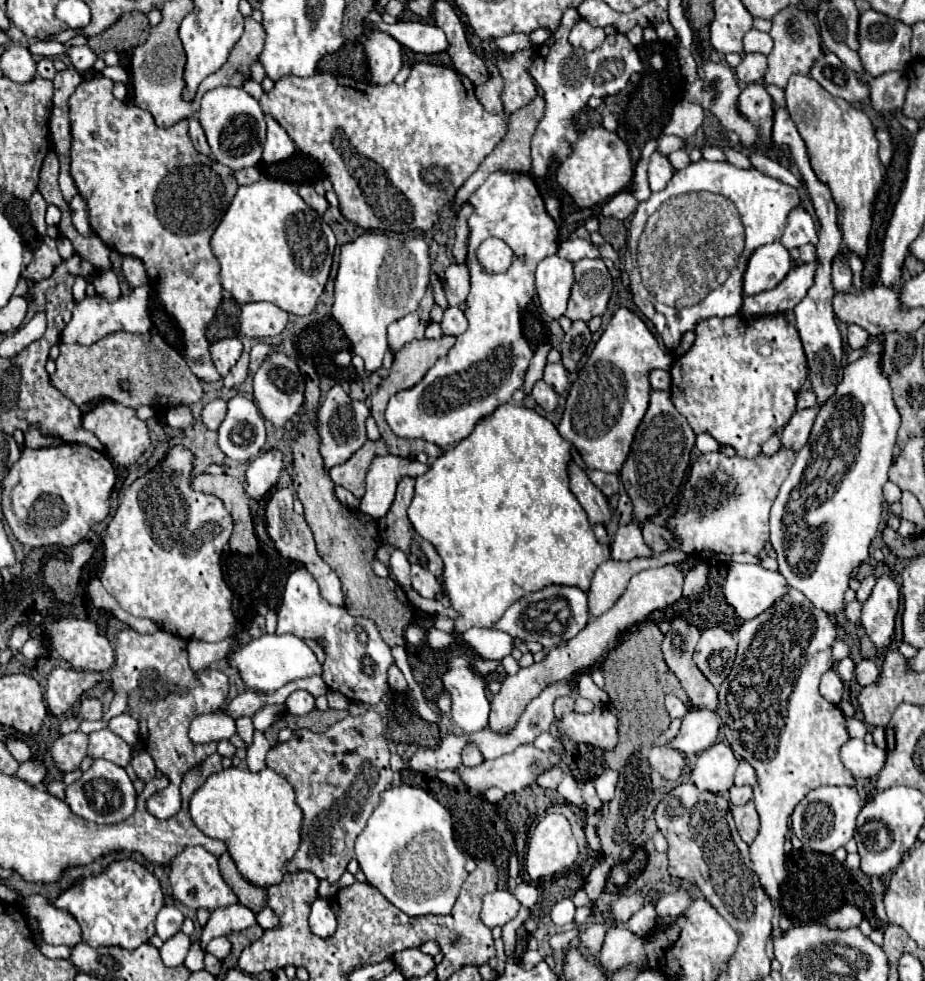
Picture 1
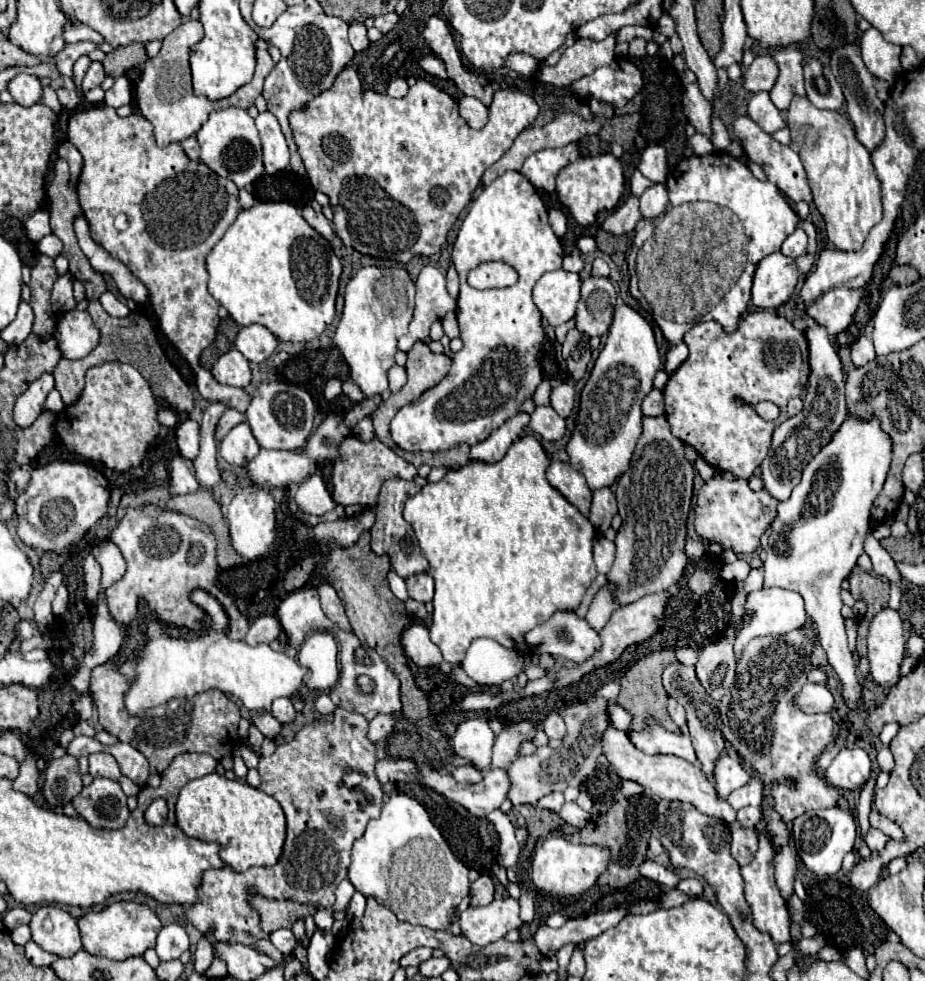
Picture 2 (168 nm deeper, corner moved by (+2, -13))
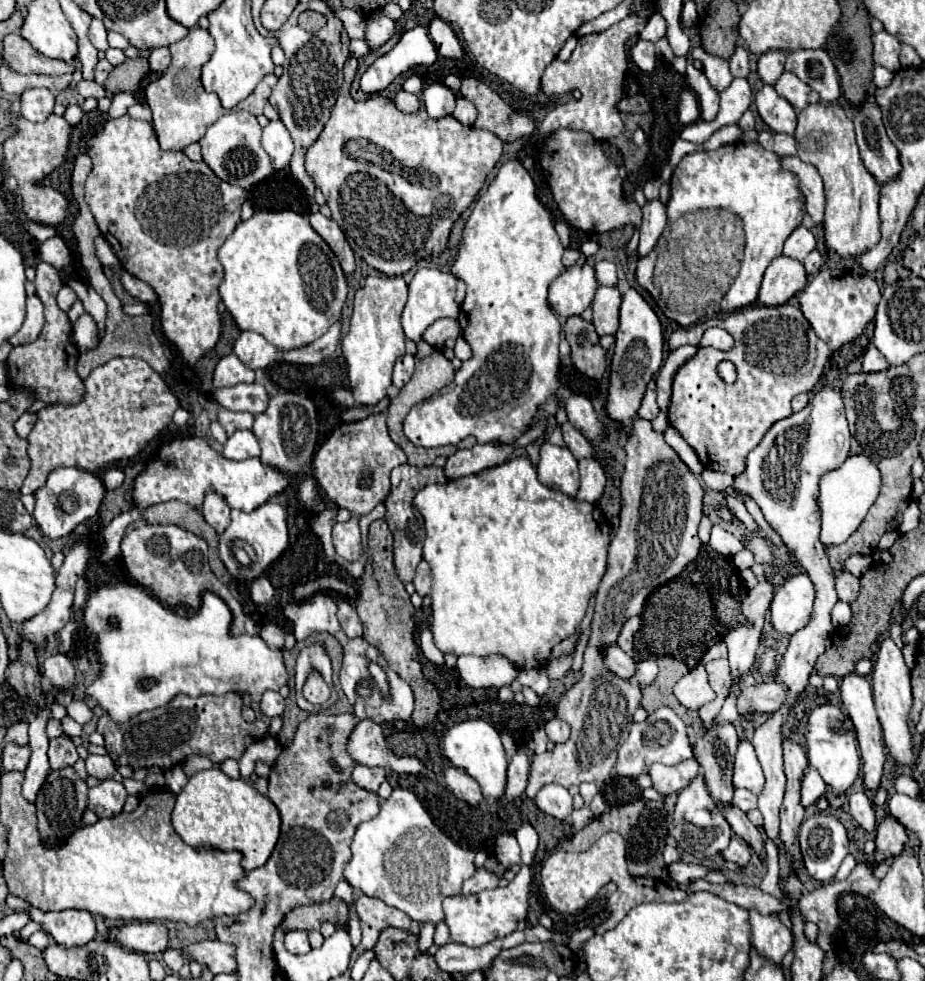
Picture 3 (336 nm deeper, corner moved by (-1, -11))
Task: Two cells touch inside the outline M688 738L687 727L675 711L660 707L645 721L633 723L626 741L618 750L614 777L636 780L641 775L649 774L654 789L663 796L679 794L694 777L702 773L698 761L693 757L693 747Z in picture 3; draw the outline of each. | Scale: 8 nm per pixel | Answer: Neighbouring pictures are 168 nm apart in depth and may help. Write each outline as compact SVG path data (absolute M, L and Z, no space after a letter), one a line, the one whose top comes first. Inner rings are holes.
M660 707L649 714L645 721L633 723L626 741L618 750L614 777L636 780L641 775L649 774L649 766L655 763L671 766L692 758L693 747L688 738L687 727L675 711Z
M694 757L671 766L655 763L649 766L648 771L654 789L663 796L671 793L679 794L694 777L702 773L701 767Z

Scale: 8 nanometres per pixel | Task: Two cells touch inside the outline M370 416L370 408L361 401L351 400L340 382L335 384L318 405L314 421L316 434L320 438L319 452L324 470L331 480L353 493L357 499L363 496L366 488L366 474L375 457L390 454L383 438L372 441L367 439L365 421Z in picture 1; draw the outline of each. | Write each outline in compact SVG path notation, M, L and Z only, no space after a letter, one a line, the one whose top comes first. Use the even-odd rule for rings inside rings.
M340 382L327 392L318 405L318 414L314 421L316 434L320 438L319 452L324 470L328 471L333 466L344 464L367 442L365 421L369 416L370 408L361 401L351 400Z
M383 438L367 440L347 462L333 466L328 470L331 480L353 493L357 499L363 496L366 488L366 474L375 457L390 454Z

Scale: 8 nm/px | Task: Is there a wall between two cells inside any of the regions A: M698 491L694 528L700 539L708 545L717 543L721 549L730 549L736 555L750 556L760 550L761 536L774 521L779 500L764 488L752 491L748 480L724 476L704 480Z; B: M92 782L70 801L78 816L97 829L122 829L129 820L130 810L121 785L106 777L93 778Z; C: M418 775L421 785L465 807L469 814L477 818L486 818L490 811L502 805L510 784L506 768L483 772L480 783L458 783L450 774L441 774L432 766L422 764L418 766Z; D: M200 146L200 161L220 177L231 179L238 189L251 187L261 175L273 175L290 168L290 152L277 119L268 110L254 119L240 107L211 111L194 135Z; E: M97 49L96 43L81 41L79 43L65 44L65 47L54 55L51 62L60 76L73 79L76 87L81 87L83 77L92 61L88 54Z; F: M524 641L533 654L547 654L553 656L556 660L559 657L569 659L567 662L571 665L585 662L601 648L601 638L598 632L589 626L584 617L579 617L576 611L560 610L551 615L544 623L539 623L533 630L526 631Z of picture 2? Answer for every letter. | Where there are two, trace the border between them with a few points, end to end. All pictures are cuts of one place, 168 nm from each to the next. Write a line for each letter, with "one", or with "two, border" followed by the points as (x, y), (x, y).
A: one
B: one
C: one
D: two, border (254, 119), (254, 125), (260, 138), (264, 173)
E: two, border (87, 55), (83, 54), (72, 65), (71, 78)
F: one

